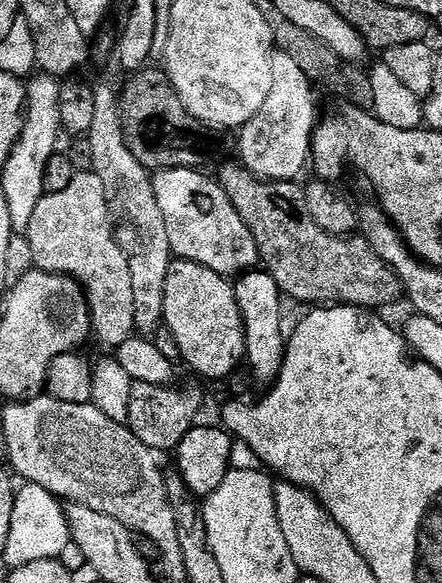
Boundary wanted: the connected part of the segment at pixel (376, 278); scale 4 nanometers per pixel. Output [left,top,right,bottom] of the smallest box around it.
[218,164,404,311]

